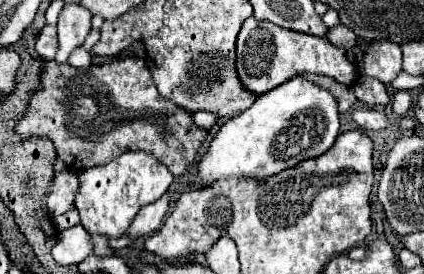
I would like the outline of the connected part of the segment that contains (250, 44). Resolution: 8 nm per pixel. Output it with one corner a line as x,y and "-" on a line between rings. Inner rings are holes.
248,17
242,23
242,29
238,33
236,43
236,57
238,57
238,77
244,83
246,89
252,93
266,93
280,83
288,81
296,73
318,73
328,75
344,85
354,85
358,81
358,69
348,59
346,49
340,49
332,45
326,37
310,37
302,33
294,33
290,29
278,29
278,25
270,25
270,21
258,21
254,17
-
240,53
244,55
244,61
240,63

